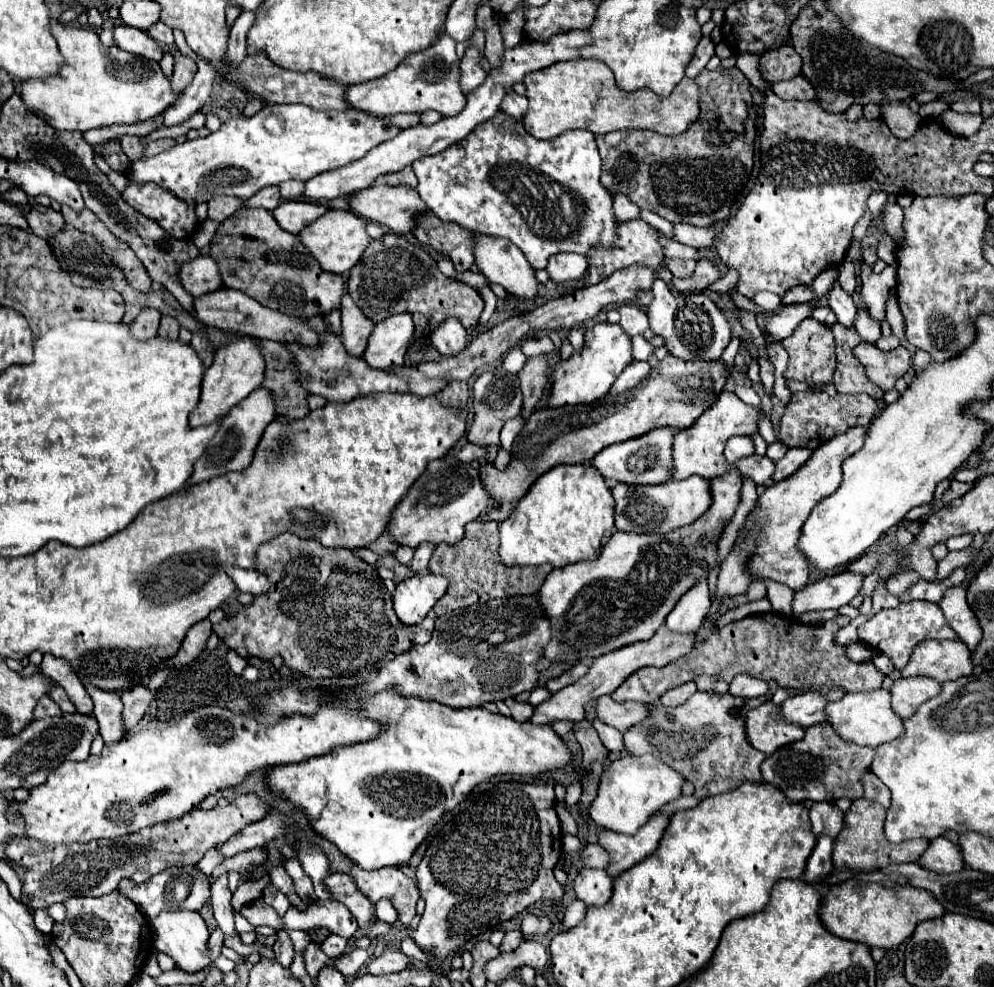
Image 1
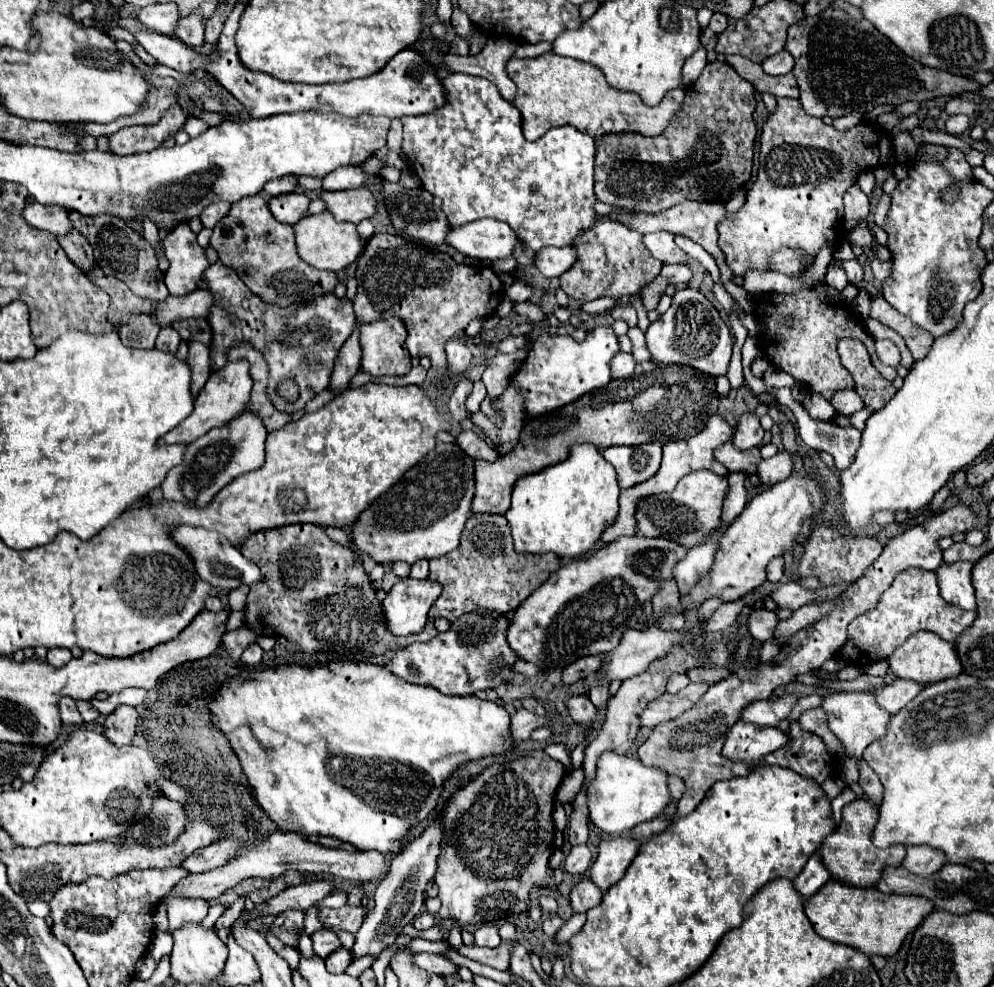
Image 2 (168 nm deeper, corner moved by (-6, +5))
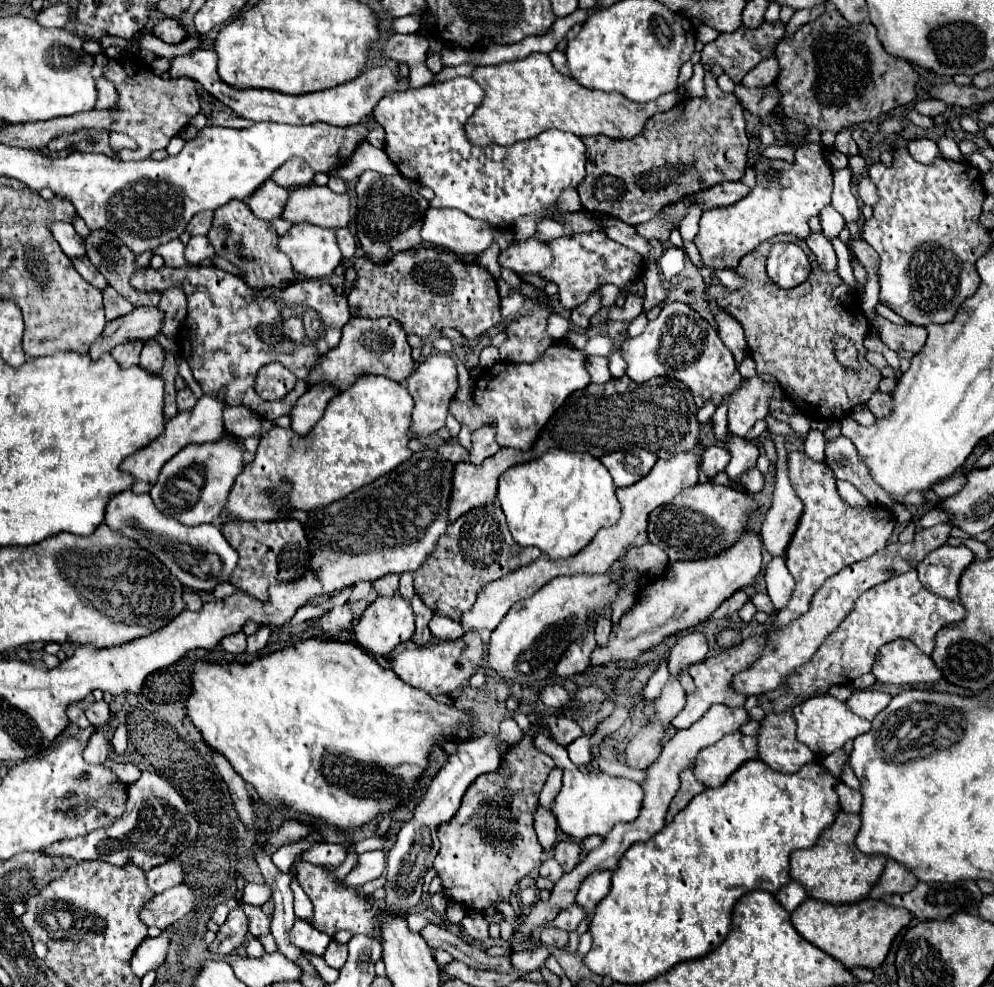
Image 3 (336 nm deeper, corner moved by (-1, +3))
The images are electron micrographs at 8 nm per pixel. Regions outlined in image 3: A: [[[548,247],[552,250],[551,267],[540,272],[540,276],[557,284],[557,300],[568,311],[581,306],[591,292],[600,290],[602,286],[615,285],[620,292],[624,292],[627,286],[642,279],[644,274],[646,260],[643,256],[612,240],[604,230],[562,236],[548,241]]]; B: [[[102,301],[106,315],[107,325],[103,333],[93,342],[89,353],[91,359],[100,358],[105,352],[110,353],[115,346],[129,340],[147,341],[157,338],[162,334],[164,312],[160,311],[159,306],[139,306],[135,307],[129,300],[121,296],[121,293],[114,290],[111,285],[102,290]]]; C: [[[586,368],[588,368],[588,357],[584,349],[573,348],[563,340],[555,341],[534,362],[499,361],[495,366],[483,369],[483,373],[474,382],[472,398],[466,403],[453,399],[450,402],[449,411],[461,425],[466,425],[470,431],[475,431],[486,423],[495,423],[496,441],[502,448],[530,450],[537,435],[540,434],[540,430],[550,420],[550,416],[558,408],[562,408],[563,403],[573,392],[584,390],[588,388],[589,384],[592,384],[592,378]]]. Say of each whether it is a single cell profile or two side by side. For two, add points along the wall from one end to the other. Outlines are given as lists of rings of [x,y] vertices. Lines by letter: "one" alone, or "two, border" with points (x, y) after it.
A: one
B: two, border (135, 308), (124, 315), (107, 321)
C: one

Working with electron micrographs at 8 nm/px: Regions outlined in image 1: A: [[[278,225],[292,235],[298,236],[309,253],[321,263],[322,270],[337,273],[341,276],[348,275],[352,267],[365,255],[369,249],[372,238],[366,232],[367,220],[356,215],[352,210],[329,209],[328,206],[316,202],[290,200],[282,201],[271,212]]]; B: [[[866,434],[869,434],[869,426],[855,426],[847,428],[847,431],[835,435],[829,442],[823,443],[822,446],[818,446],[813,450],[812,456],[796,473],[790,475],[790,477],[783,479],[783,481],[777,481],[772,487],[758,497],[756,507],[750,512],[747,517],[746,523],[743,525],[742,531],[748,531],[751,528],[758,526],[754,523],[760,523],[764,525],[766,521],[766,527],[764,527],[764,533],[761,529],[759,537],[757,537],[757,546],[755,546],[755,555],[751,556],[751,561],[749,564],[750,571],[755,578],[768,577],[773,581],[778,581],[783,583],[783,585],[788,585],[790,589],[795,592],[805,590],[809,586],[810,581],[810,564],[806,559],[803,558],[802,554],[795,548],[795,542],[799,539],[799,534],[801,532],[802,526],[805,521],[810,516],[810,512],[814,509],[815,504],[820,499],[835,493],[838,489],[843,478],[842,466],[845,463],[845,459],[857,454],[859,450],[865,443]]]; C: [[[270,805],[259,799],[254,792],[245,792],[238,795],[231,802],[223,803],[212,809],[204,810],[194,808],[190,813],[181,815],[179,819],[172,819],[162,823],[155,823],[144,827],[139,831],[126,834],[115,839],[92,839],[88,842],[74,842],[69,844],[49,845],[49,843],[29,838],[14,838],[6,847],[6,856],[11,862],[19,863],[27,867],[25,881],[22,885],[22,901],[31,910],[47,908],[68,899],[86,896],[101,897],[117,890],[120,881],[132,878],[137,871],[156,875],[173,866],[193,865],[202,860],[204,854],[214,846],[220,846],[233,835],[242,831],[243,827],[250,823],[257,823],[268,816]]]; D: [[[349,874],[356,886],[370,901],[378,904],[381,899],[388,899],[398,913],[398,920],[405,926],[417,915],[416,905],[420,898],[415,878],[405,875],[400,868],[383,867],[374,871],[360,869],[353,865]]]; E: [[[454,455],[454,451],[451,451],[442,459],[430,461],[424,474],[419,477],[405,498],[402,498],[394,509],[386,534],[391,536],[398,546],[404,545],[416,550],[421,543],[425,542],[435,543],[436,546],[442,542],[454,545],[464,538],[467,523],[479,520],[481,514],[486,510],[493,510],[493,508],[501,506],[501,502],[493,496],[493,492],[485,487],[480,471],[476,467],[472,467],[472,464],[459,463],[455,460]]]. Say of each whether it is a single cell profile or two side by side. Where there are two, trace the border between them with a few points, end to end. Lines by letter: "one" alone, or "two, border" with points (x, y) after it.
A: two, border (329, 209), (313, 221), (297, 235)
B: one
C: one
D: one
E: one

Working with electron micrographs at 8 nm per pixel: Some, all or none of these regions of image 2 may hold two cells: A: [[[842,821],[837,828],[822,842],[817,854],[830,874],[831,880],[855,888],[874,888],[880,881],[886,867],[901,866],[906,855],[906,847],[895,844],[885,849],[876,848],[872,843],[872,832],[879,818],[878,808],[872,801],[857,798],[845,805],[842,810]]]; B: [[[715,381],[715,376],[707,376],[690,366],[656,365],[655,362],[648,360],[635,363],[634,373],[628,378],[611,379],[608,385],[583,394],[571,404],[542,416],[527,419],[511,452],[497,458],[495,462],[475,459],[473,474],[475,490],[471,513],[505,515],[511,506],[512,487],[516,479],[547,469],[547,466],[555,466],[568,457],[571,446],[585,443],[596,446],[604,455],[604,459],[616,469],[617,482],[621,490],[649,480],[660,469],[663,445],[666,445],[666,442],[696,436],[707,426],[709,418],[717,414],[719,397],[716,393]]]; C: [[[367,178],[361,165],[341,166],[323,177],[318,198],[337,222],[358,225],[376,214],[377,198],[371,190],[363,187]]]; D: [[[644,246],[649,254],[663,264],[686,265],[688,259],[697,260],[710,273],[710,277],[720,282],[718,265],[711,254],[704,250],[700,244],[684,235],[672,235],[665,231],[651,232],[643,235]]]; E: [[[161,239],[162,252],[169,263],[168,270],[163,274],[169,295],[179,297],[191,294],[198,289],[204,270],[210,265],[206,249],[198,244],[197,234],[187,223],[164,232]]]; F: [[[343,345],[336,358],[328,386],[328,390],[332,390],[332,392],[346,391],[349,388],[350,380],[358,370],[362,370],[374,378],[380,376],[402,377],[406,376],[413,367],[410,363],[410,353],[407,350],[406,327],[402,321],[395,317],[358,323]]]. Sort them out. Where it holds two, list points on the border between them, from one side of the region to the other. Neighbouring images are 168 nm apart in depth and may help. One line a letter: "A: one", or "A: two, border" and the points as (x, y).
A: one
B: two, border (662, 445), (657, 441), (648, 441), (638, 445), (610, 446), (601, 451)
C: two, border (362, 187), (342, 189), (322, 190)
D: two, border (675, 235), (674, 242), (688, 258)
E: one
F: two, border (358, 324), (358, 343), (361, 350), (359, 369)

